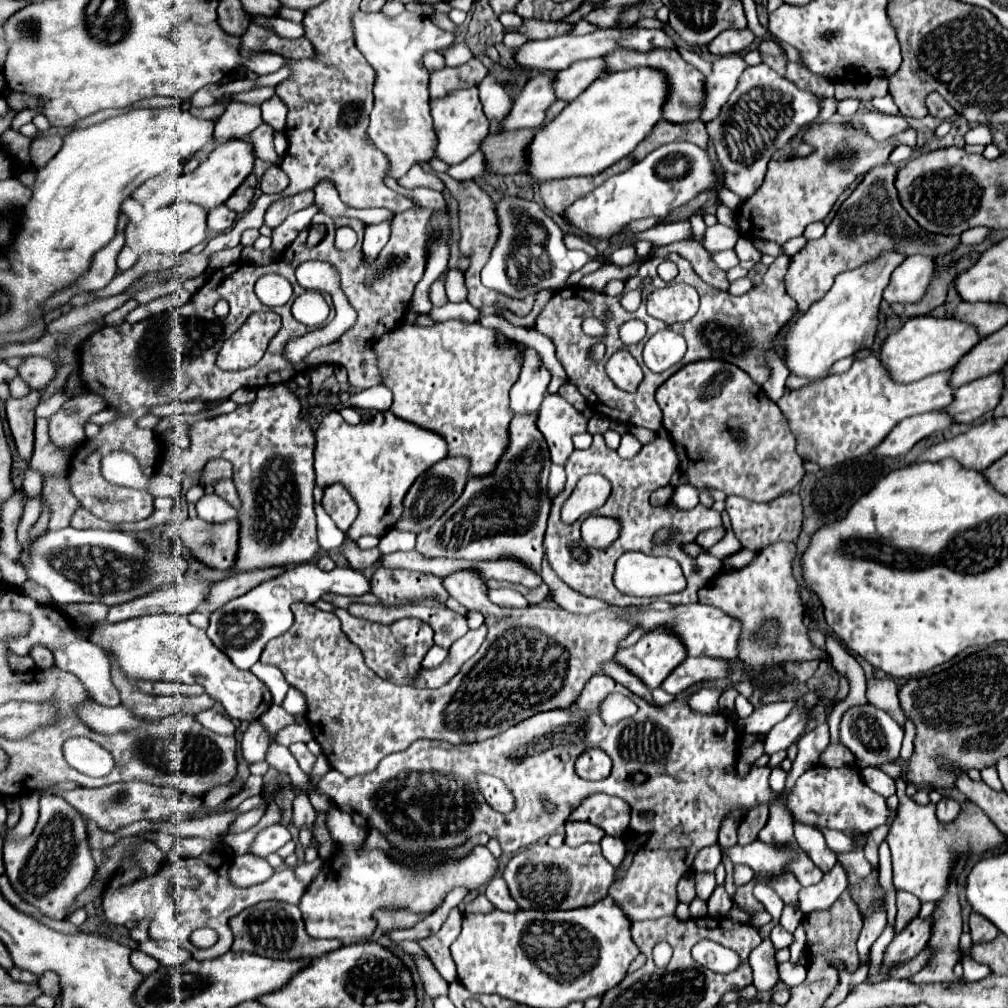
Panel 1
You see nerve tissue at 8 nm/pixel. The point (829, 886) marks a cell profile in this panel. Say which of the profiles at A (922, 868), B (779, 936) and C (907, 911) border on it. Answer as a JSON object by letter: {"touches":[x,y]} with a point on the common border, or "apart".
{"A":"apart","B":"apart","C":"apart"}

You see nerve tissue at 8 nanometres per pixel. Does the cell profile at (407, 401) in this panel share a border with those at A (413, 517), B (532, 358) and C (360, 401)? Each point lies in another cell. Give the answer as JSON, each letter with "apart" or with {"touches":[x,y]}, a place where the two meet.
{"A":{"touches":[463,456]},"B":{"touches":[510,390]},"C":{"touches":[390,391]}}

